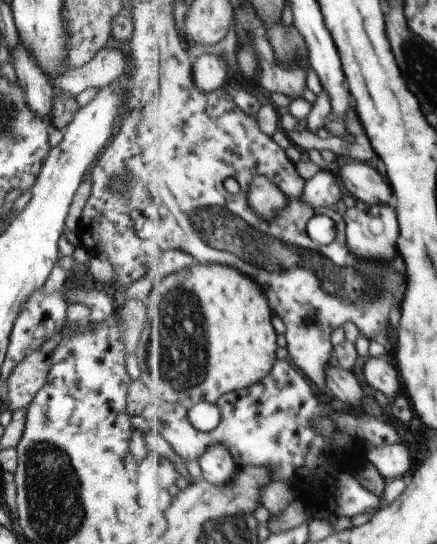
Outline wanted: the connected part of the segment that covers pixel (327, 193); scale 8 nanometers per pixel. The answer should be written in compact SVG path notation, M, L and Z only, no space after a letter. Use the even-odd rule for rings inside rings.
M319 171L307 181L303 199L313 207L331 208L343 199L337 175L333 175L331 171Z

